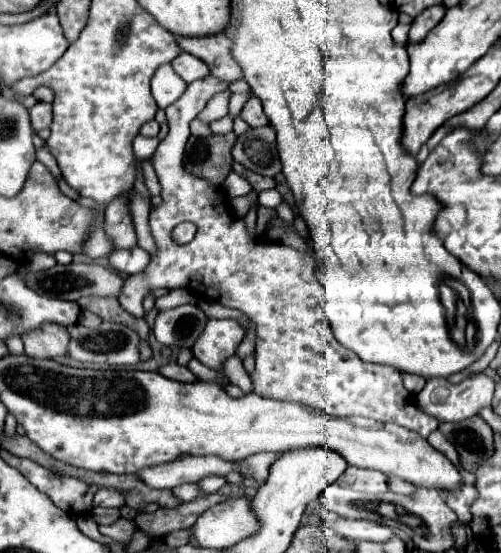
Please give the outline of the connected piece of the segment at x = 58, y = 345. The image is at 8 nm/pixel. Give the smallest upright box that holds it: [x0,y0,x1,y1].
[22,323,70,359]

